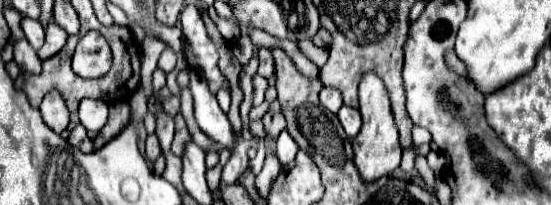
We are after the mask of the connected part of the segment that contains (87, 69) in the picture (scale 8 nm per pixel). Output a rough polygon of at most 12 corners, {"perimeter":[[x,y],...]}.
{"perimeter":[[88,32],[73,54],[73,72],[101,78],[112,52],[99,32]]}

